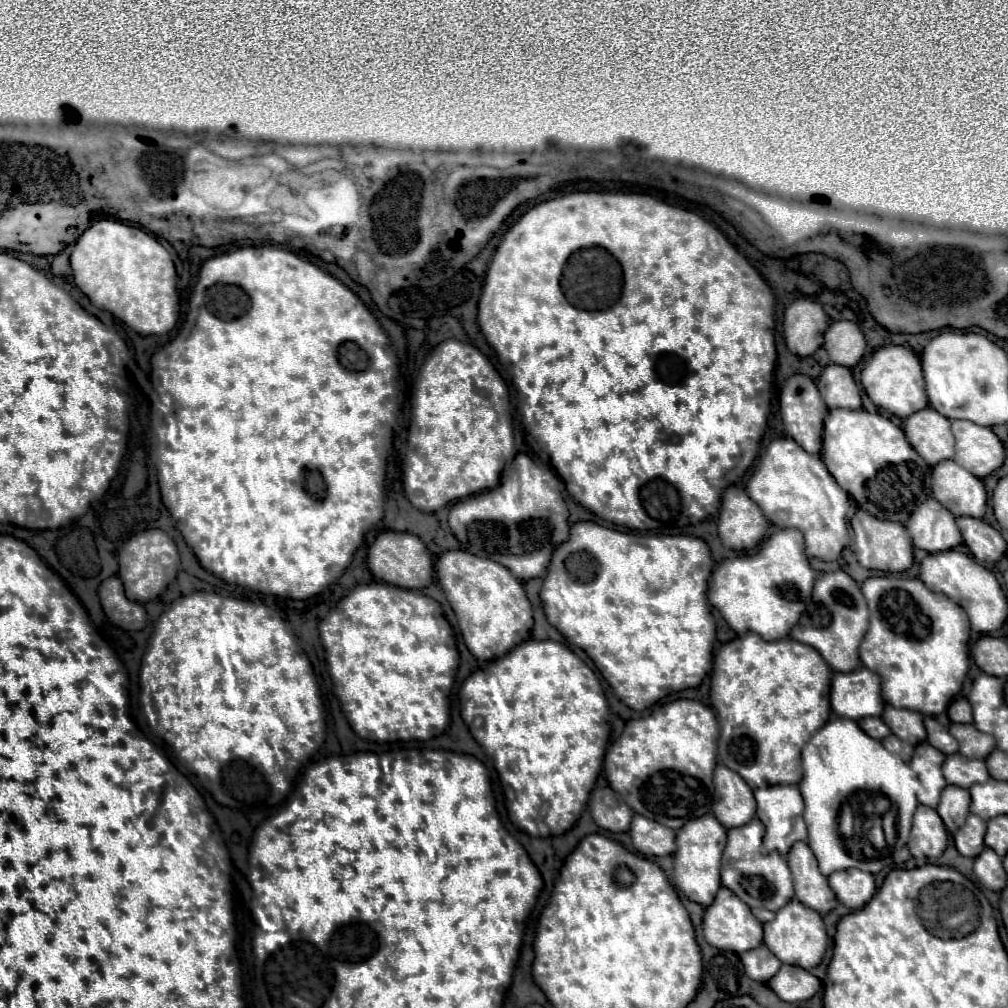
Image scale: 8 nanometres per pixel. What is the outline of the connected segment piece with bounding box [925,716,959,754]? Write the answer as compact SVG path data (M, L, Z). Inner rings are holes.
M927 716L925 718L925 728L927 728L927 742L931 746L941 750L943 754L955 754L957 752L957 748L959 748L957 740L949 734L949 730L943 724L939 724L935 718Z

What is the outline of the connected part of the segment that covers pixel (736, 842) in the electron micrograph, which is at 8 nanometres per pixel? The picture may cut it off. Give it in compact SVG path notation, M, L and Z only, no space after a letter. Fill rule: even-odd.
M753 818L749 824L731 828L727 832L727 846L721 864L721 882L739 898L743 898L749 906L763 906L767 910L777 912L793 898L793 882L791 882L791 872L787 870L787 860L779 852L769 852L769 854L761 852L763 834L765 826L759 822L759 818Z

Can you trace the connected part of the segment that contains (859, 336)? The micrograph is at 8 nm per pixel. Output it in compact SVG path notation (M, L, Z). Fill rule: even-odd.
M837 320L829 324L823 346L833 364L851 368L861 360L865 352L865 336L855 322Z

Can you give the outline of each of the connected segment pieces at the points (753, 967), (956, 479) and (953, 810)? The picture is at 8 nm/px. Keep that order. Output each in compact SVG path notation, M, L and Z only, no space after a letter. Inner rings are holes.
M765 944L757 946L755 950L743 952L741 962L745 966L745 974L757 982L767 982L769 978L773 978L781 966L779 958L775 958L775 954L771 954Z
M943 460L933 468L931 480L935 500L951 510L953 516L985 516L987 492L977 476L973 476L953 460Z
M947 786L941 792L941 802L937 806L937 812L951 834L959 830L965 818L969 816L969 804L971 804L971 796L969 796L969 790L965 788Z

